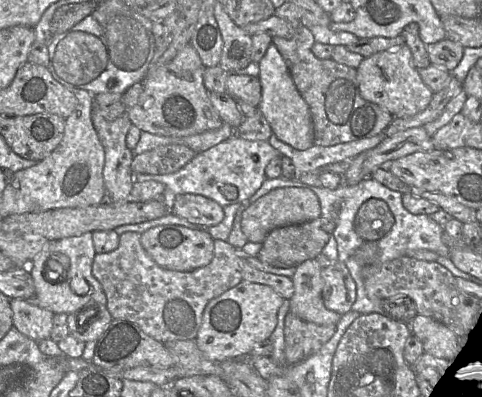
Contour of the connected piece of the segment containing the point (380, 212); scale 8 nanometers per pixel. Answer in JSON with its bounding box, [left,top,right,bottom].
[354,198,395,242]

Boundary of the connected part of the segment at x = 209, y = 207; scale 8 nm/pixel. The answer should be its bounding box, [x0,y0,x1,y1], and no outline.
[170,195,224,227]

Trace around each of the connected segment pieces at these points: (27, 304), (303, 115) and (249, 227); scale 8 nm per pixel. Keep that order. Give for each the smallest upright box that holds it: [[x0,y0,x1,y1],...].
[[10,298,54,342],[258,43,314,150],[241,187,321,243]]

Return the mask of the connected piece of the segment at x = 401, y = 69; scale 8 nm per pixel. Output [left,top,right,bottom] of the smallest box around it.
[356,44,434,118]

